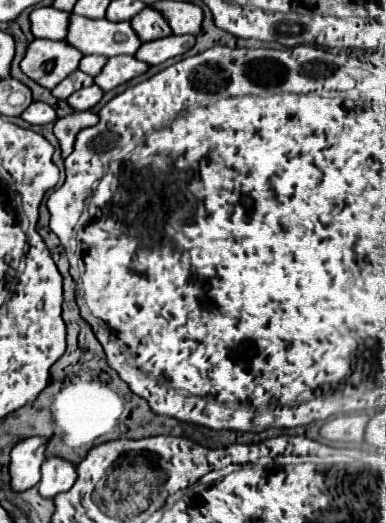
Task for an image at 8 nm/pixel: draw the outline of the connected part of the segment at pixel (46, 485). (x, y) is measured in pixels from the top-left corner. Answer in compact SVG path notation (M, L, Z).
M54 455L54 457L48 457L44 463L42 463L42 479L38 483L38 491L48 497L48 499L54 499L56 493L62 493L62 491L68 491L76 481L76 467Z

